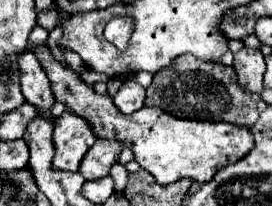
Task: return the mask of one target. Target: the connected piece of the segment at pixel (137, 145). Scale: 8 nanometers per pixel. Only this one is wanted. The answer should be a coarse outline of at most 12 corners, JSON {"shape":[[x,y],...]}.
{"shape":[[48,47],[34,53],[54,99],[116,139],[160,185],[198,183],[254,147],[250,129],[132,115]]}

